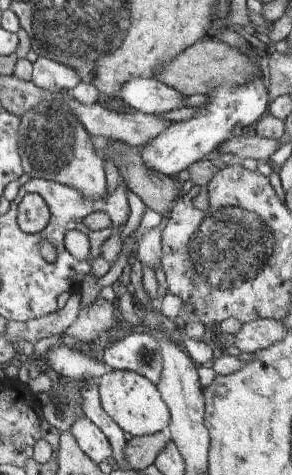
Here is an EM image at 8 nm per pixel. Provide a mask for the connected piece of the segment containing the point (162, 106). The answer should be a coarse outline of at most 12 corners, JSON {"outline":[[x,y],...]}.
{"outline":[[155,78],[127,81],[119,97],[156,115],[185,106],[176,88]]}

